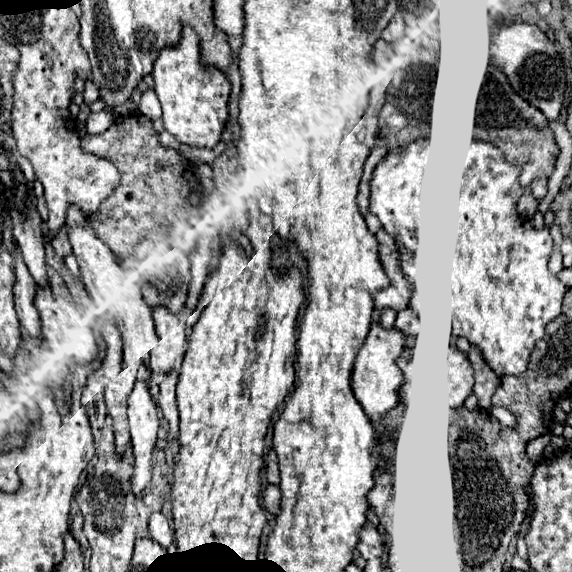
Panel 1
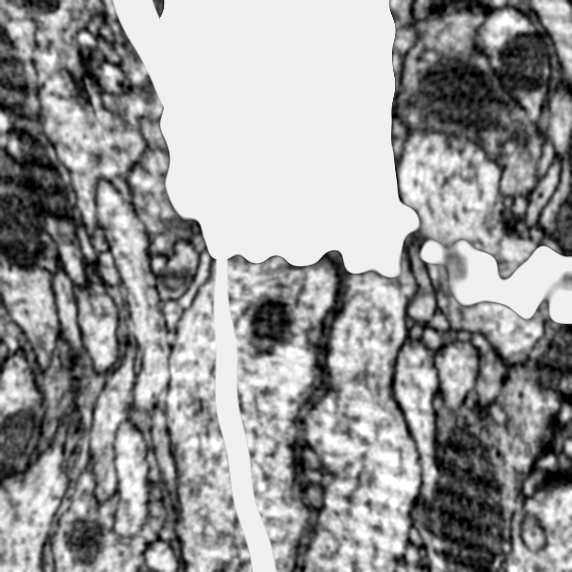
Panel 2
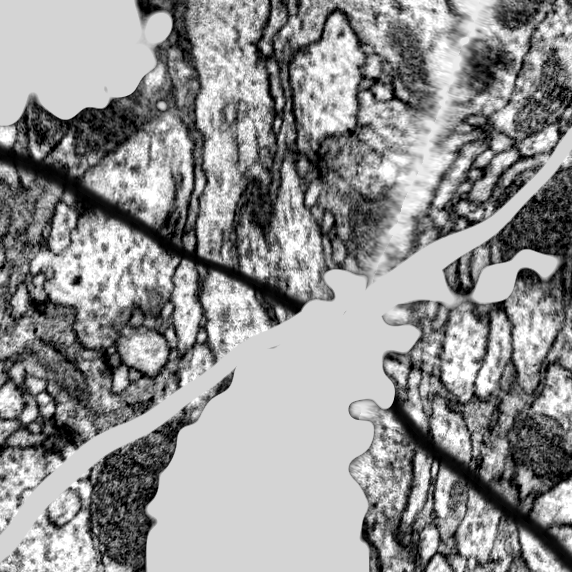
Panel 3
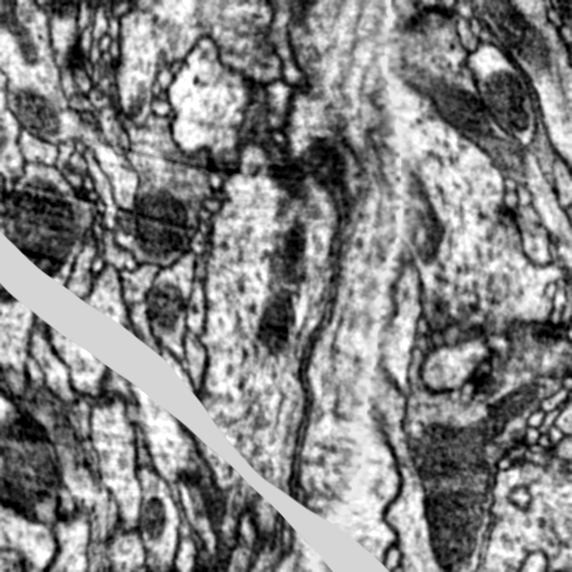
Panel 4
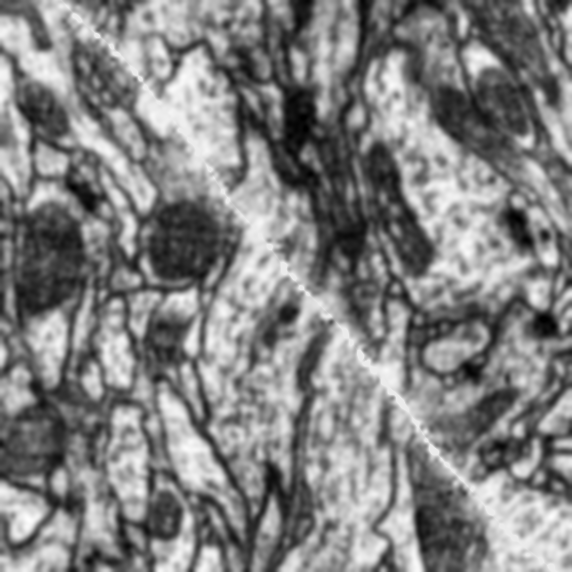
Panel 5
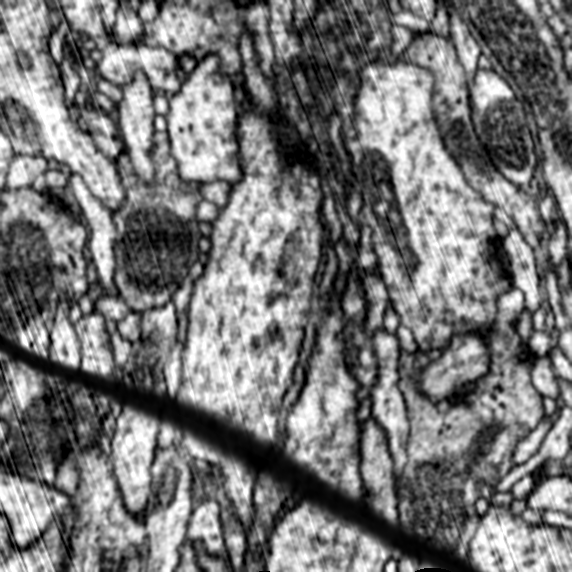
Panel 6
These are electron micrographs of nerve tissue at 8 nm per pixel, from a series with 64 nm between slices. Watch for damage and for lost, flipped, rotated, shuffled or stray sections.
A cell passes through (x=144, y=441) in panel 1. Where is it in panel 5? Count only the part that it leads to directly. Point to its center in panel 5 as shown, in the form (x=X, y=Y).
(x=173, y=534)

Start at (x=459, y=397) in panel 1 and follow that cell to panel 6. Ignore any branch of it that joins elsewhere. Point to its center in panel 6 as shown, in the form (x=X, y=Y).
(x=466, y=360)

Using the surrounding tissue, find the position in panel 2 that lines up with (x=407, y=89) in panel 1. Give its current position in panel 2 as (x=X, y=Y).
(x=423, y=88)

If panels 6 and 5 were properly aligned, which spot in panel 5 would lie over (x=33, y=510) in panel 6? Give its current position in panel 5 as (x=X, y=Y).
(x=23, y=517)

